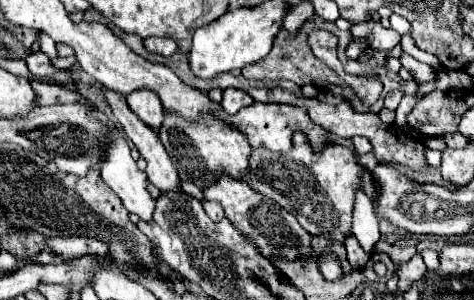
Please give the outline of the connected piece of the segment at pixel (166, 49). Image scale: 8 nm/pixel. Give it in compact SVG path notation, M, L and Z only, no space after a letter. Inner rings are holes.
M150 37L150 39L144 39L144 47L150 51L150 53L158 53L158 55L164 55L164 57L170 57L176 53L176 43L170 41L170 39L162 39L162 37Z

